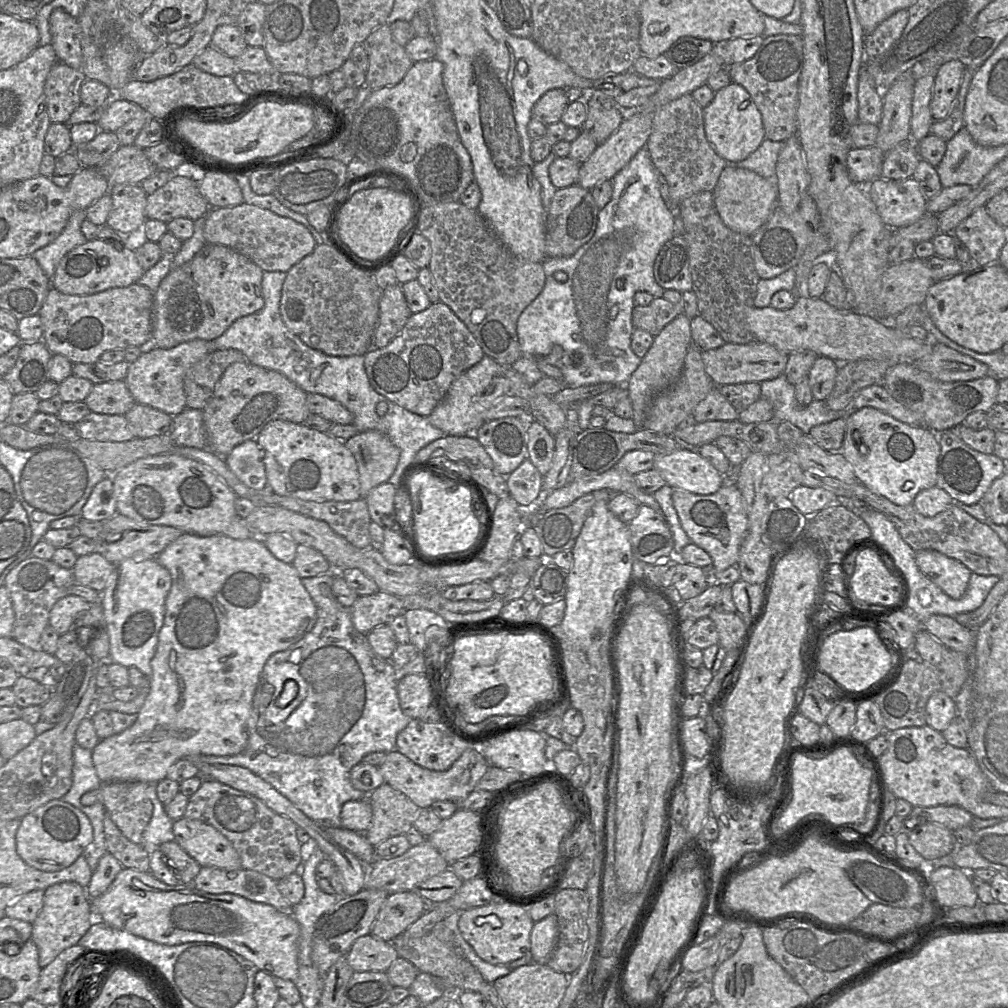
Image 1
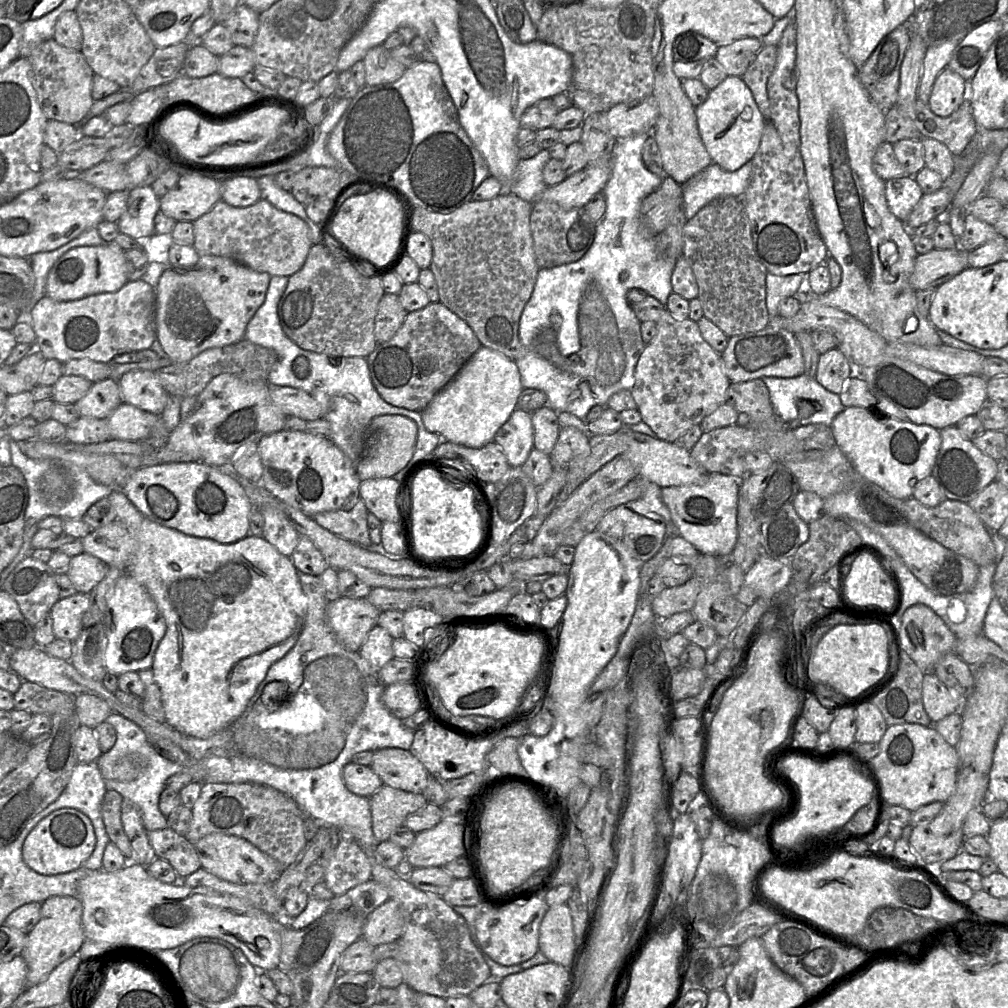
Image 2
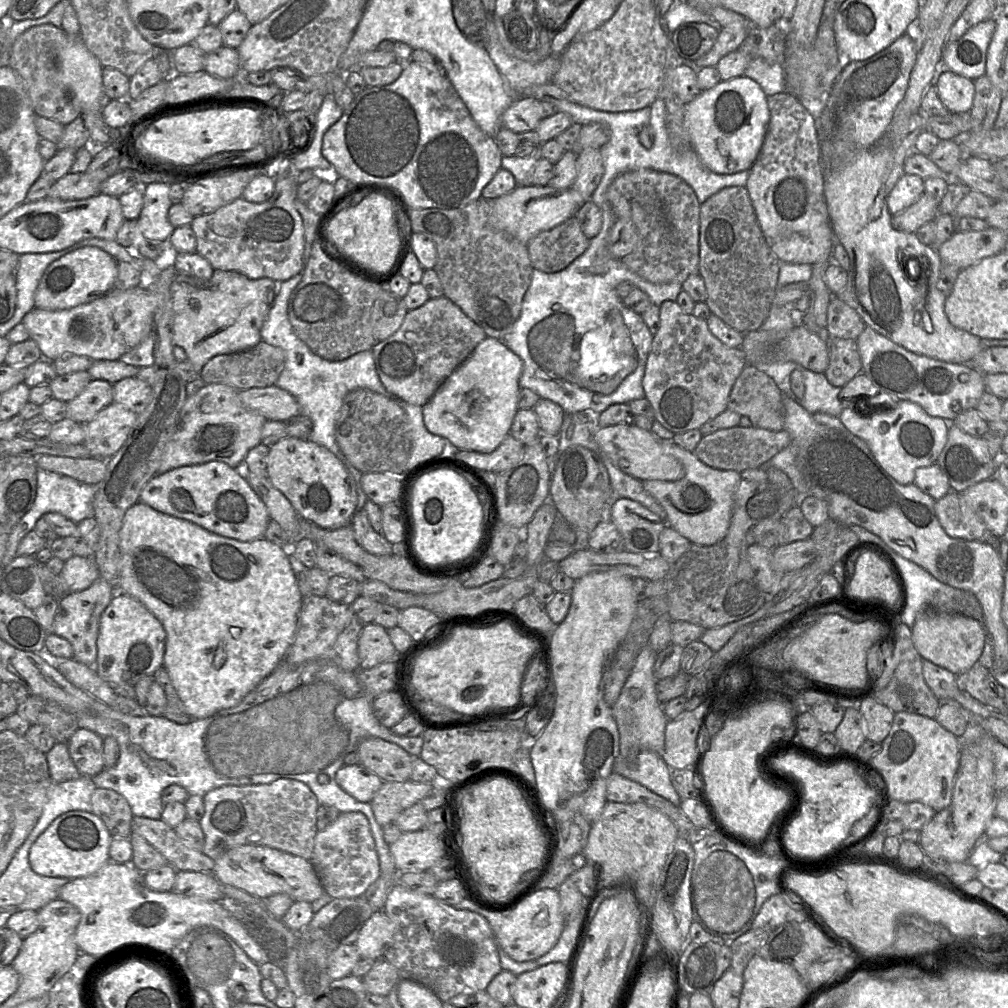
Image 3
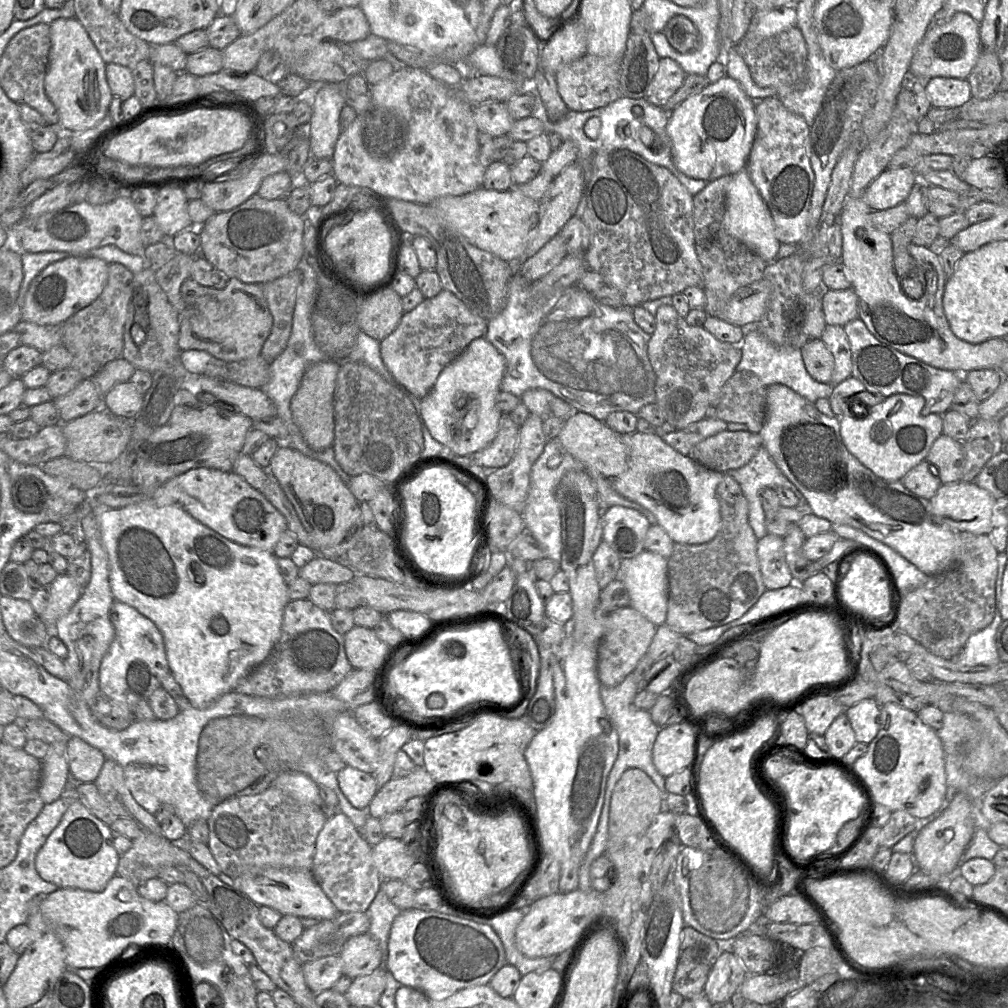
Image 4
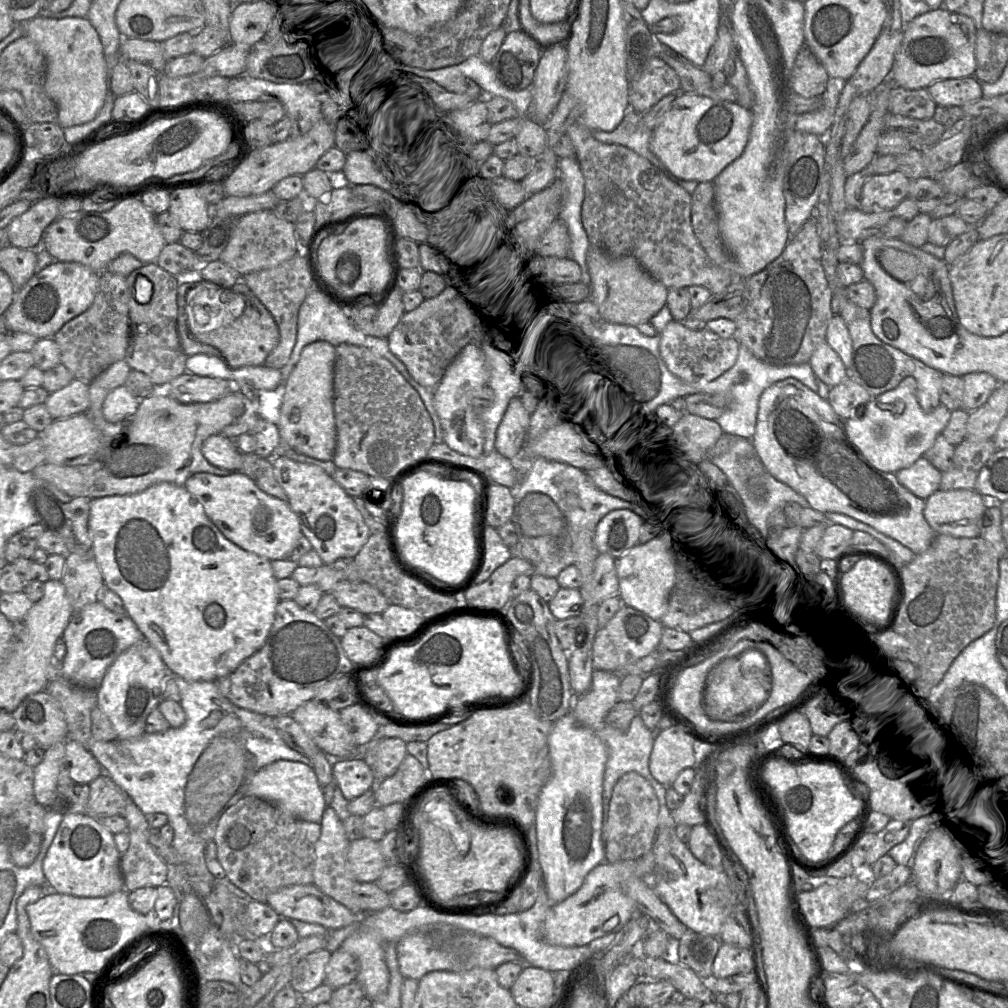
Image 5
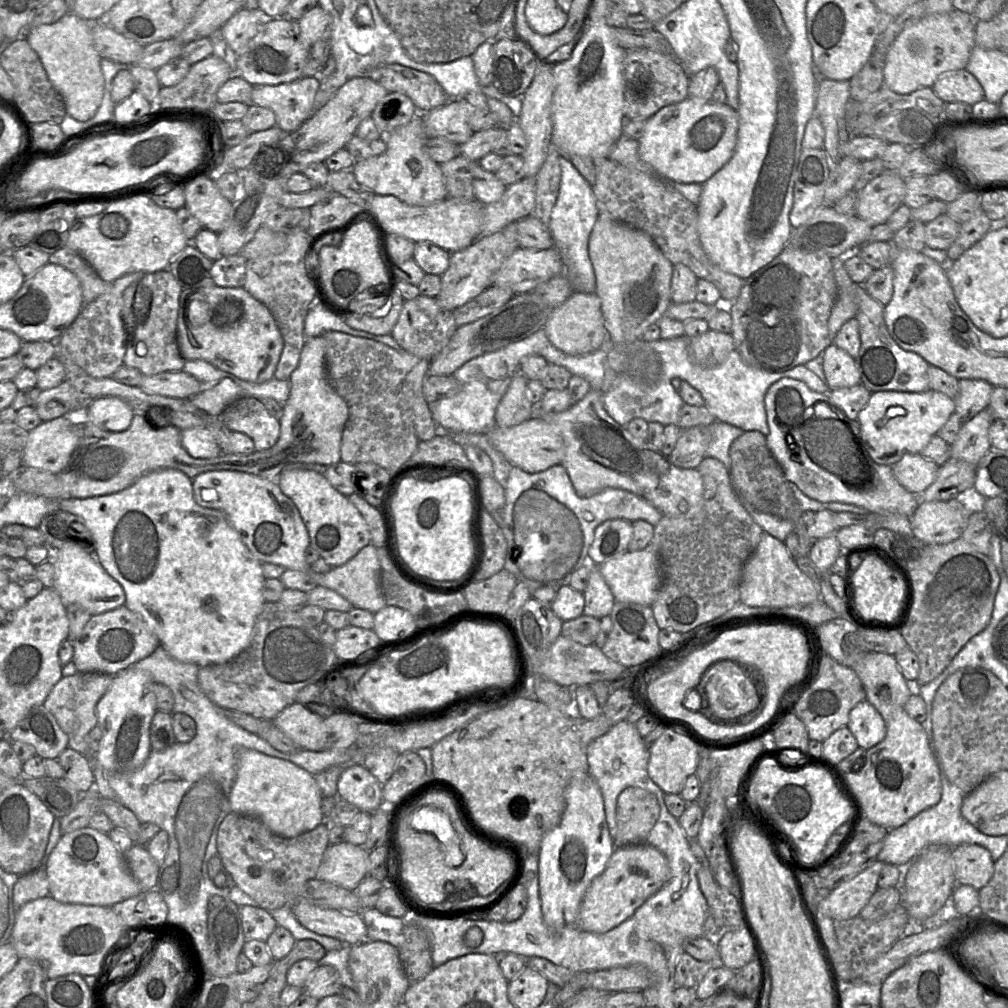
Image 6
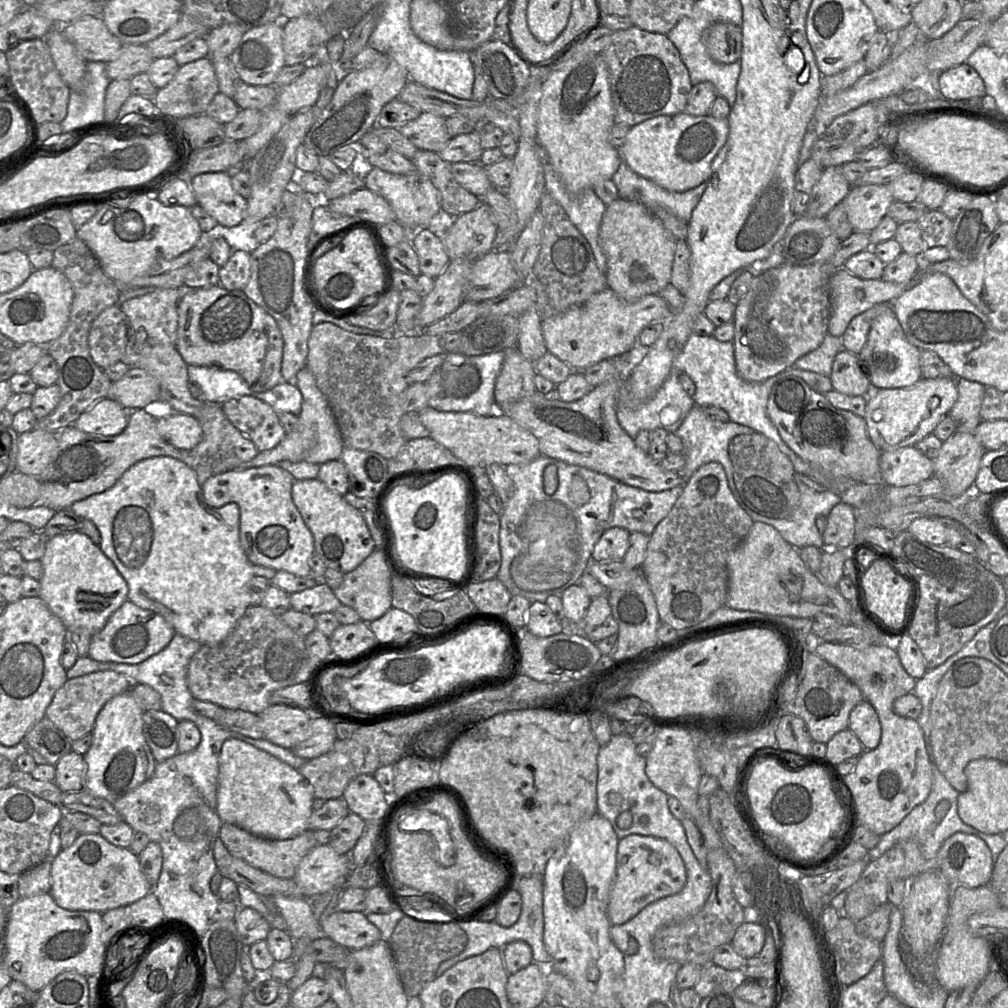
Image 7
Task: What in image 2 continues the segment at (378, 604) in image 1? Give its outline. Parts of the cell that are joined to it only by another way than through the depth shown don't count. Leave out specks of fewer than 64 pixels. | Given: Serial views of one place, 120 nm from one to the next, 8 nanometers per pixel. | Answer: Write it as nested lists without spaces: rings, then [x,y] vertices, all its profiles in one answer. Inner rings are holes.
[[[341,597],[329,602],[328,622],[343,646],[359,651],[369,632],[378,625],[381,611],[367,598]]]

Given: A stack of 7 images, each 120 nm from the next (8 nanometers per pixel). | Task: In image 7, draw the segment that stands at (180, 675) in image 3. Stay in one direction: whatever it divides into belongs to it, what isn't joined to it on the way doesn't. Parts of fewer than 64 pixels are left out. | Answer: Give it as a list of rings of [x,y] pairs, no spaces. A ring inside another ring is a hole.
[[[155,456],[141,460],[132,465],[120,479],[109,489],[91,495],[90,497],[73,503],[69,509],[78,517],[92,521],[101,535],[100,548],[103,553],[113,562],[119,573],[125,579],[128,586],[127,600],[138,607],[157,613],[172,626],[175,634],[196,640],[201,645],[215,645],[223,641],[236,626],[250,606],[248,584],[254,576],[253,565],[245,555],[239,539],[240,509],[236,503],[228,503],[219,508],[208,506],[202,494],[202,489],[197,480],[195,471],[184,461],[170,456]]]

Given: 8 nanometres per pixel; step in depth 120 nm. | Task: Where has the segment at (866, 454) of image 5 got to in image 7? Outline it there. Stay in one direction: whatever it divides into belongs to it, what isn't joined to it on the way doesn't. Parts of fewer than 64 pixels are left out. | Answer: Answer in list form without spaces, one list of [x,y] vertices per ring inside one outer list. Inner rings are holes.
[[[921,378],[904,388],[870,390],[866,395],[864,419],[872,443],[881,451],[915,446],[925,436],[932,434],[943,416],[949,414],[956,402],[958,390],[956,378]]]

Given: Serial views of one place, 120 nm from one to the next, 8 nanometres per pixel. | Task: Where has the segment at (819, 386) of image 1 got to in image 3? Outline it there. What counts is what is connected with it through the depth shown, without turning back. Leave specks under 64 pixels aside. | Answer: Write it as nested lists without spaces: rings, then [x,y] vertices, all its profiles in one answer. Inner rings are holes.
[[[830,336],[826,345],[828,365],[824,374],[831,385],[842,387],[862,371],[856,342]]]

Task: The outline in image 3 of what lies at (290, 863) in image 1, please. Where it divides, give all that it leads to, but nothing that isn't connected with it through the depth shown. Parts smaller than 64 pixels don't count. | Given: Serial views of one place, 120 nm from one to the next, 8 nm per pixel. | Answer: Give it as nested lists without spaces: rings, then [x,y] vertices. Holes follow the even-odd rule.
[[[281,779],[269,784],[247,786],[222,786],[213,789],[203,796],[205,812],[200,820],[204,833],[202,853],[213,860],[219,858],[229,849],[240,845],[267,846],[279,851],[299,856],[310,861],[317,834],[316,812],[318,800],[307,785],[302,782]]]

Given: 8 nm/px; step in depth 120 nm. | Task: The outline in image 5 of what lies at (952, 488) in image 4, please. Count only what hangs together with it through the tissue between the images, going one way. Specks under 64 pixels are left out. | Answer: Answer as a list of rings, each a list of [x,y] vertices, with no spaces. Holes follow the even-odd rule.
[[[974,489],[937,490],[925,500],[924,516],[938,534],[979,537],[986,511],[983,495]]]

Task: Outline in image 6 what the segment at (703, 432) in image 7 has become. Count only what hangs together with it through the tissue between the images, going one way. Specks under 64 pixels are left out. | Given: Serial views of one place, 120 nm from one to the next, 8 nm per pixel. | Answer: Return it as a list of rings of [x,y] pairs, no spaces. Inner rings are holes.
[[[721,421],[707,425],[707,429],[711,434],[711,440],[706,451],[706,457],[718,459],[724,464],[731,483],[732,466],[730,446],[745,431]]]

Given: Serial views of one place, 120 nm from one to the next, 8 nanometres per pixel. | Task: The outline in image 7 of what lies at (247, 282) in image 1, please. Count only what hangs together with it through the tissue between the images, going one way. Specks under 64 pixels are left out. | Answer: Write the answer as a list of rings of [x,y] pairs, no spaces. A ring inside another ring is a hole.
[[[220,285],[210,287],[192,288],[184,296],[181,297],[178,308],[178,328],[176,349],[181,355],[183,361],[187,365],[203,366],[203,367],[216,367],[225,370],[232,370],[237,372],[247,383],[249,388],[254,392],[265,392],[272,389],[274,386],[282,381],[281,365],[283,358],[283,338],[281,331],[275,319],[268,314],[264,309],[258,306],[254,301],[248,298],[243,290],[227,290]]]

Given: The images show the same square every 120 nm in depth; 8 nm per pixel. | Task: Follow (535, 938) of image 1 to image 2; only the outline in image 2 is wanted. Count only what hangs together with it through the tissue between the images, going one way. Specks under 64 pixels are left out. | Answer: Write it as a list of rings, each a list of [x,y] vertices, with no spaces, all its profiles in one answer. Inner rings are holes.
[[[566,903],[549,907],[539,928],[539,951],[549,962],[568,967],[575,949],[570,909]]]

